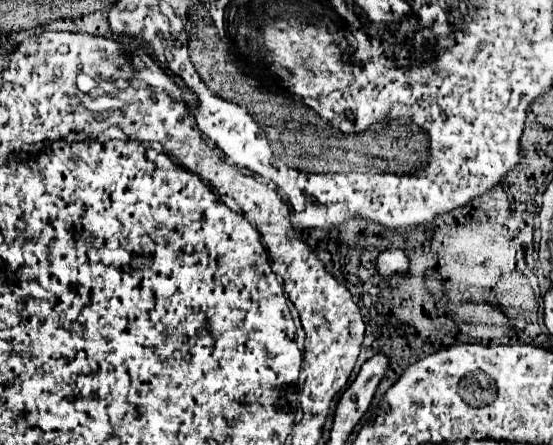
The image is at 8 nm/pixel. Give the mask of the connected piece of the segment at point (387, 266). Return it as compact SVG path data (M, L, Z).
M387 249L377 259L379 259L379 273L383 277L389 277L393 273L405 273L407 267L409 267L405 253L399 251L399 249Z

